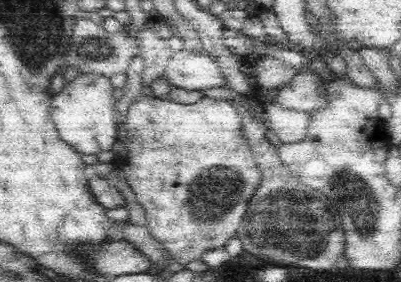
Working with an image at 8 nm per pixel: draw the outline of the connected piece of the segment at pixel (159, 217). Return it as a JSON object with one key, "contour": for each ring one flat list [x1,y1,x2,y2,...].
{"contour":[[141,94,128,107,127,134,121,176,145,210,147,230,170,256,185,266,201,266,201,256,224,247,237,234,251,196,261,182,261,170,253,160,243,135,243,119,231,101,202,97,193,104]]}

